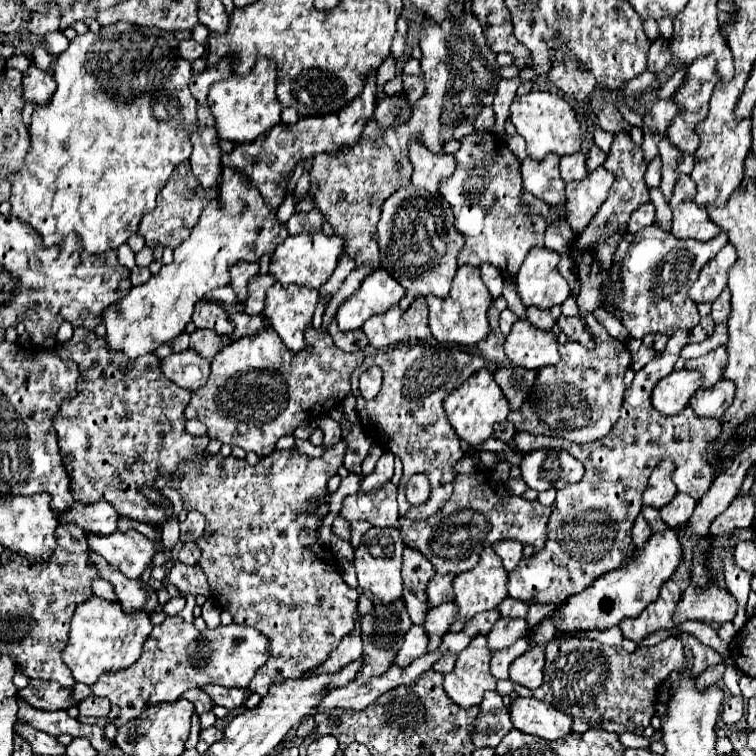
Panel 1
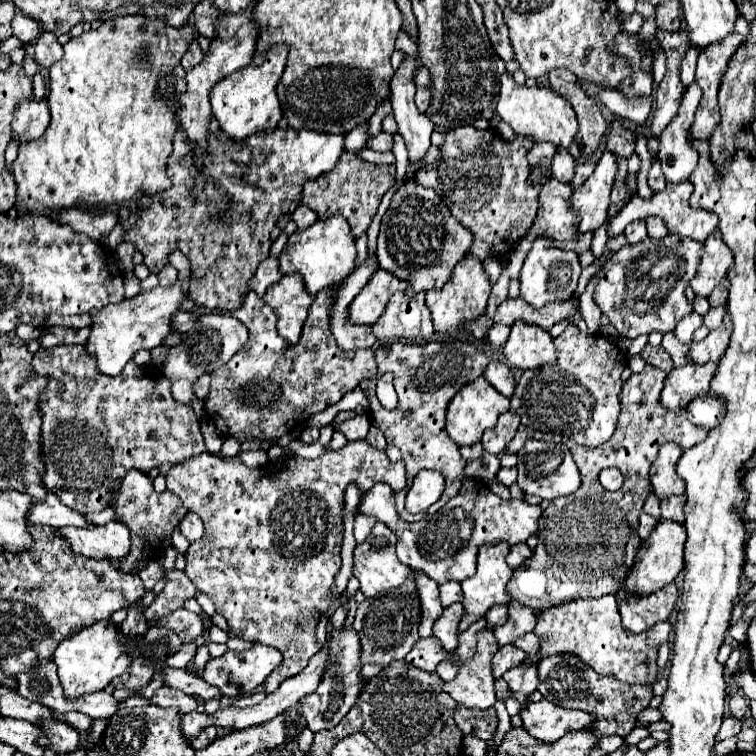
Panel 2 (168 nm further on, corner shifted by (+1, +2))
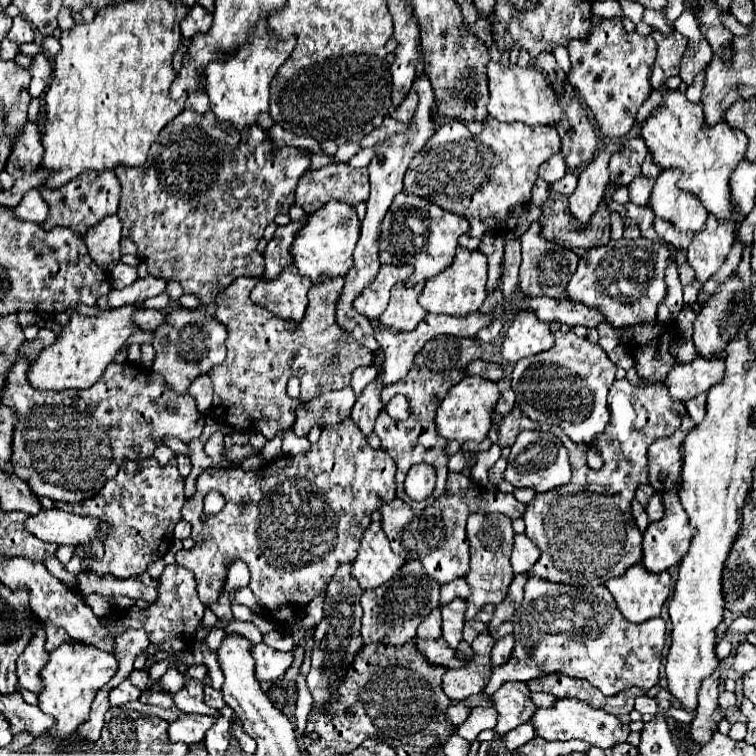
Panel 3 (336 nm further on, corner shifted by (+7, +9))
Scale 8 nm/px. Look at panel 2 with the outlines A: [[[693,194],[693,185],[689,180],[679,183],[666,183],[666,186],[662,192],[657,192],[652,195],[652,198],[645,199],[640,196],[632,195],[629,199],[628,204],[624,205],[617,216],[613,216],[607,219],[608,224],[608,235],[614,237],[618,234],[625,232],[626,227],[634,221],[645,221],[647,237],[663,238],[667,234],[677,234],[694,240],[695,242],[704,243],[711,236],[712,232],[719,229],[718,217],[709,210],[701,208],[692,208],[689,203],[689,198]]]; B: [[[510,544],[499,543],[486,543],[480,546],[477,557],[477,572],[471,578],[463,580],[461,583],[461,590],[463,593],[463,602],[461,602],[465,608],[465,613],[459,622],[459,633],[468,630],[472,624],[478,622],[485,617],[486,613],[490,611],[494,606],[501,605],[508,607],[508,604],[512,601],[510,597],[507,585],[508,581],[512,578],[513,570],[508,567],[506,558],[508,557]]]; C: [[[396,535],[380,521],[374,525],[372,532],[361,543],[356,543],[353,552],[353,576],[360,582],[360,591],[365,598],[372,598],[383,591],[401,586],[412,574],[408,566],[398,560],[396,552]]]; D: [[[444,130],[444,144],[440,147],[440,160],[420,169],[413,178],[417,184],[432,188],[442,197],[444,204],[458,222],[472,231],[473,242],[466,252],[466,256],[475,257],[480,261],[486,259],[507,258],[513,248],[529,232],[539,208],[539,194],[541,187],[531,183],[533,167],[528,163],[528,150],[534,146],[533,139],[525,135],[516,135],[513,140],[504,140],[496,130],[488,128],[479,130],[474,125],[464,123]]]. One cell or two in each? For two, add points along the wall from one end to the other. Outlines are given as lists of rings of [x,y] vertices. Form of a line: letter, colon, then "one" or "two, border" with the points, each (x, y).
A: two, border (646, 221), (651, 215), (656, 215), (670, 232)
B: one
C: one
D: one

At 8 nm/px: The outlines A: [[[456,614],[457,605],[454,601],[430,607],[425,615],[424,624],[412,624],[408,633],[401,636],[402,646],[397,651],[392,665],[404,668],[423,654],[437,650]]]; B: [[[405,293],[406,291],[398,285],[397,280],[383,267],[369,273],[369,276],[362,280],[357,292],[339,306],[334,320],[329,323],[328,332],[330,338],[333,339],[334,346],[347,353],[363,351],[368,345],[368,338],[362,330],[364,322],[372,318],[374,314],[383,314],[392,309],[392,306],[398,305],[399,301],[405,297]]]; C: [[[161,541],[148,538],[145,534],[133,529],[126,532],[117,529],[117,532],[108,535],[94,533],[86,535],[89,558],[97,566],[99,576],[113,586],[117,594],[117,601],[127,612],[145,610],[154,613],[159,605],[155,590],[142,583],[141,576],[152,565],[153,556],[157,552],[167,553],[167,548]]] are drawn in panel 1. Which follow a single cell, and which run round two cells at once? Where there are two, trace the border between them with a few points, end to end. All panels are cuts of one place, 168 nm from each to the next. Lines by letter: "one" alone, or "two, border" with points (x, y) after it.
A: two, border (422, 625), (427, 638), (428, 652)
B: two, border (334, 318), (336, 324), (343, 330), (361, 328)
C: two, border (88, 549), (92, 549), (110, 564), (115, 565), (127, 577), (140, 579)

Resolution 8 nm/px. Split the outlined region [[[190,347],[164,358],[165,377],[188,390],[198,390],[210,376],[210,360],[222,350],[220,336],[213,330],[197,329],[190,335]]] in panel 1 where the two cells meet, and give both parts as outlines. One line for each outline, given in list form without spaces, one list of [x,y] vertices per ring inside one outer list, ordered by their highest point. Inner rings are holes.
[[[197,329],[190,335],[190,348],[197,350],[201,357],[212,360],[222,350],[220,336],[213,330]]]
[[[193,348],[181,350],[164,358],[161,362],[165,377],[188,390],[198,390],[210,376],[210,360],[201,357]]]

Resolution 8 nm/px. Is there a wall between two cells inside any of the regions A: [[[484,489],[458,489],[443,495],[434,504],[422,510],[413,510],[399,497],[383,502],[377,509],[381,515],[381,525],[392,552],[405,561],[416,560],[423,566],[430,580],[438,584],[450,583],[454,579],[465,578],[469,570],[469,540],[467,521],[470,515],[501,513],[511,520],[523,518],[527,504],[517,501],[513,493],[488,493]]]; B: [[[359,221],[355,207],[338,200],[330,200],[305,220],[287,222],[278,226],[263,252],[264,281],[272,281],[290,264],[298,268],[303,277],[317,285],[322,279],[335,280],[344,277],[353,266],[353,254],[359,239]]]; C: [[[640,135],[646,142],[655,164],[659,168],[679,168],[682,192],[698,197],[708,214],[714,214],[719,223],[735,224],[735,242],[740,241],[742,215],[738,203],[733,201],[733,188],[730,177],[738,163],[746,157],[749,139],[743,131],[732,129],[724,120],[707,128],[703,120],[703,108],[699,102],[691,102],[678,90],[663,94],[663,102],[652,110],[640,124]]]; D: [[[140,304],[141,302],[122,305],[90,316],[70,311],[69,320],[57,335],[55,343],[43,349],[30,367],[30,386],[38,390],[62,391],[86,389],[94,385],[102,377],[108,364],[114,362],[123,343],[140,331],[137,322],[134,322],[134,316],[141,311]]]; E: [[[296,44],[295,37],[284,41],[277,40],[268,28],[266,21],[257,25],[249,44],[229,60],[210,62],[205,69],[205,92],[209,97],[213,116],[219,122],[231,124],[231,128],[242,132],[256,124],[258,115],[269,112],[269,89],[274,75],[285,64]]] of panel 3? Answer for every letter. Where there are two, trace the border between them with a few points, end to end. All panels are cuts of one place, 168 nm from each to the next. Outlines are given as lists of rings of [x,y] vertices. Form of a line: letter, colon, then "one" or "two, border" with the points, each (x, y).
A: one
B: two, border (306, 219), (293, 235), (289, 244), (288, 252), (293, 263)
C: one
D: one
E: one

